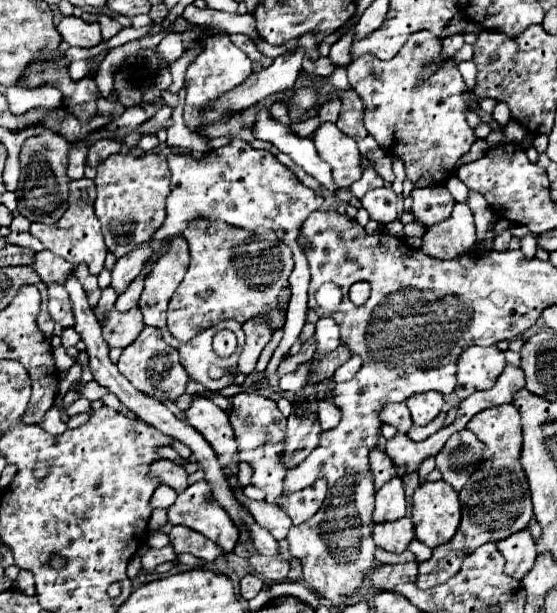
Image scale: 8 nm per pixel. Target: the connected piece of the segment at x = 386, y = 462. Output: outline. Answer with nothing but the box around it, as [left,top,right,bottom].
[370,447,396,489]

